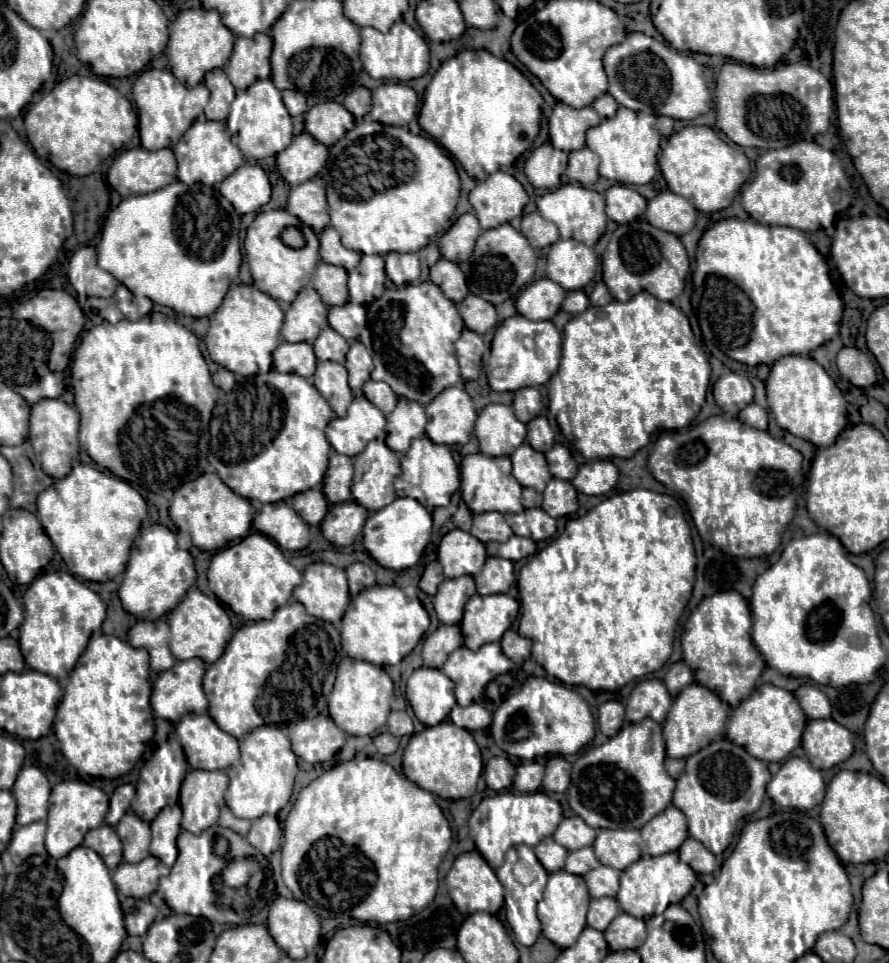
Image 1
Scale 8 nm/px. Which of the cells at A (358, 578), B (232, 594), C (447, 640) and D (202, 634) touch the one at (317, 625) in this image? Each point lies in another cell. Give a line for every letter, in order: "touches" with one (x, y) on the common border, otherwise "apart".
A: apart
B: touches (273, 615)
C: apart
D: touches (224, 650)

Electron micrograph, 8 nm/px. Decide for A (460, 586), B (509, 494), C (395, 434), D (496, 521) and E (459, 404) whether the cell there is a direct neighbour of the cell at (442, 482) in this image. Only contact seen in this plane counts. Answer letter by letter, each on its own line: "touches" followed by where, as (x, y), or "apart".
A: apart
B: touches (459, 476)
C: touches (411, 443)
D: apart
E: touches (436, 442)

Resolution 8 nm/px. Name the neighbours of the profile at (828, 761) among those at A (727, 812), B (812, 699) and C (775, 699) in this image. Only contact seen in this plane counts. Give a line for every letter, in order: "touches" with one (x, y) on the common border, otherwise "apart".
A: apart
B: touches (818, 718)
C: touches (803, 732)

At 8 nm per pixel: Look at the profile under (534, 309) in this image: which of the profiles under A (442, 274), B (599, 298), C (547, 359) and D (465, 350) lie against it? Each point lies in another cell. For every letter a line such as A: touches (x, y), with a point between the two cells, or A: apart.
A: apart
B: apart
C: touches (532, 320)
D: apart

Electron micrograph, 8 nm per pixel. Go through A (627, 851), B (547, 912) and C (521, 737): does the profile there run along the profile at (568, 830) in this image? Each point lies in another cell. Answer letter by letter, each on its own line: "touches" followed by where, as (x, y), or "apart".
A: touches (595, 837)
B: apart
C: apart

